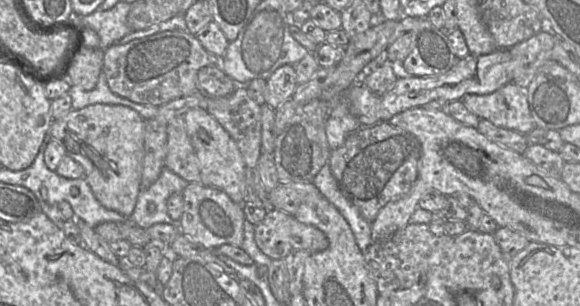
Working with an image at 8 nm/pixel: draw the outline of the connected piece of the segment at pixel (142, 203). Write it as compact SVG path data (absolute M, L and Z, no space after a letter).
M164 168L153 184L148 188L141 189L134 211L127 219L142 228L148 228L156 223L176 223L177 221L173 221L167 212L167 200L173 193L182 192L187 184L189 183L183 178Z

